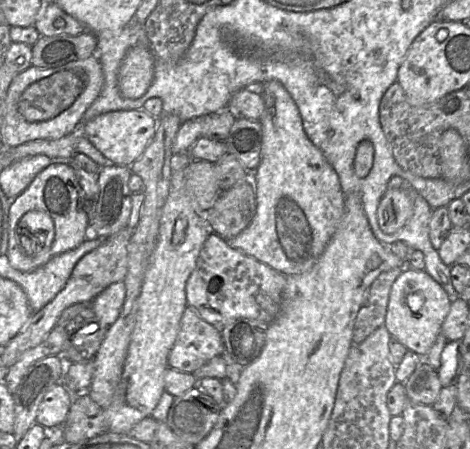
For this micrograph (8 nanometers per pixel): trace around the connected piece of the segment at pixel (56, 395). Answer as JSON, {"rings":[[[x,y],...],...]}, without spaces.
{"rings":[[[63,382],[53,385],[39,405],[36,422],[43,427],[63,426],[73,399]]]}

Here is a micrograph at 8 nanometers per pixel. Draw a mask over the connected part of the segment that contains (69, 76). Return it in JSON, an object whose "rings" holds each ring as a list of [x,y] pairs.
{"rings":[[[96,55],[55,68],[30,66],[16,74],[6,97],[2,144],[15,147],[38,139],[56,140],[79,131],[84,113],[99,96],[103,84],[104,74]]]}

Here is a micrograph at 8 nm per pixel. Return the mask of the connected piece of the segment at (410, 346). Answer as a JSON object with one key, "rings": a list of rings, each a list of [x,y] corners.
{"rings":[[[404,268],[391,287],[384,326],[407,350],[425,358],[441,333],[451,304],[447,293],[429,274]]]}

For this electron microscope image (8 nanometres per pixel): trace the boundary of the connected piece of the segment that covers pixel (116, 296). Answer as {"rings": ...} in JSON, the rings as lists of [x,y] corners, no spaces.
{"rings":[[[123,281],[111,284],[90,303],[95,317],[107,326],[112,325],[120,315],[125,295],[126,288]]]}

